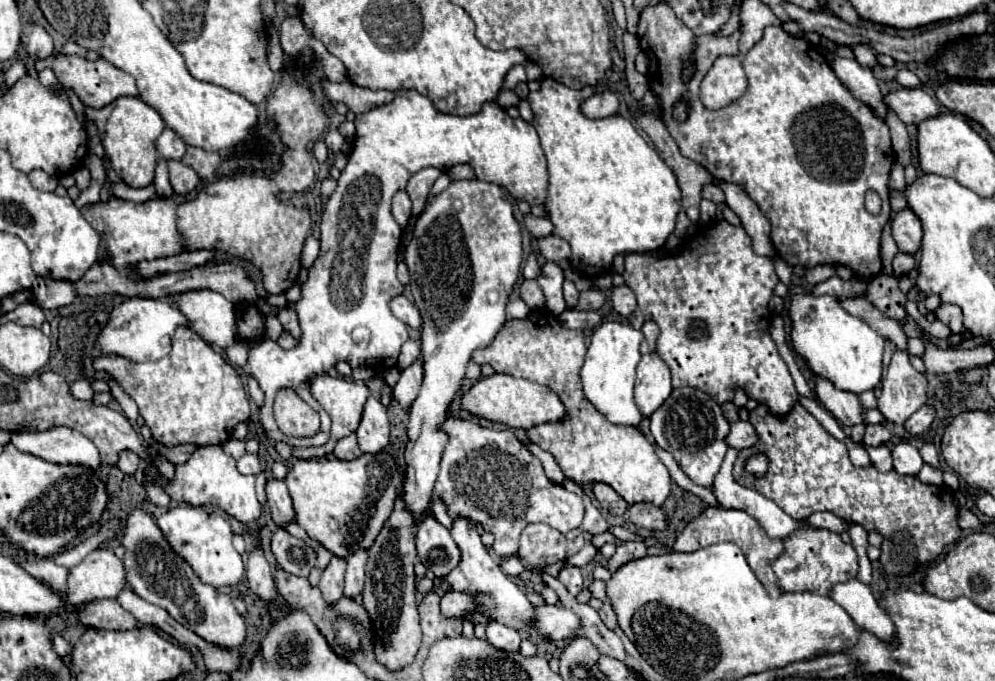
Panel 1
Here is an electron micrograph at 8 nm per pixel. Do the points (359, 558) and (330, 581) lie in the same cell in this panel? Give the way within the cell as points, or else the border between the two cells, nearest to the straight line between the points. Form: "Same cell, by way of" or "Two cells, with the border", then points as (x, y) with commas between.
Two cells, with the border (344, 597), (344, 579), (347, 567), (346, 559)

